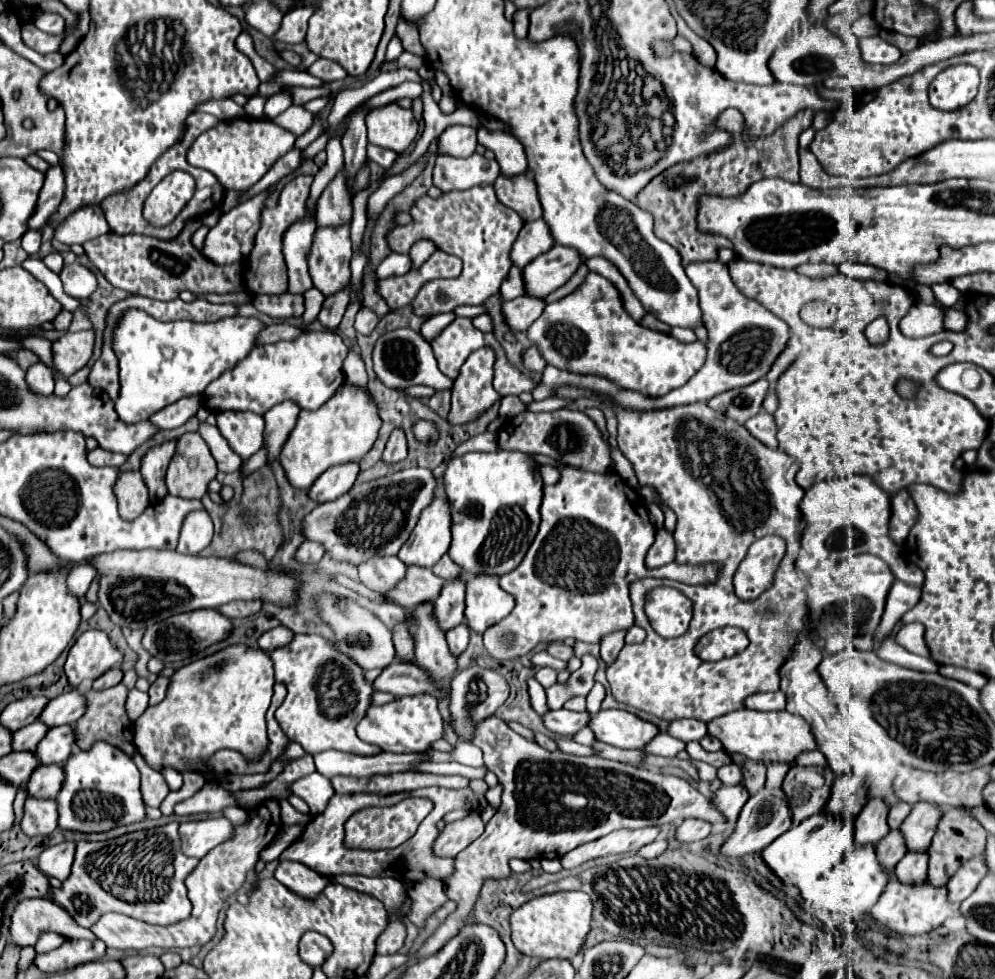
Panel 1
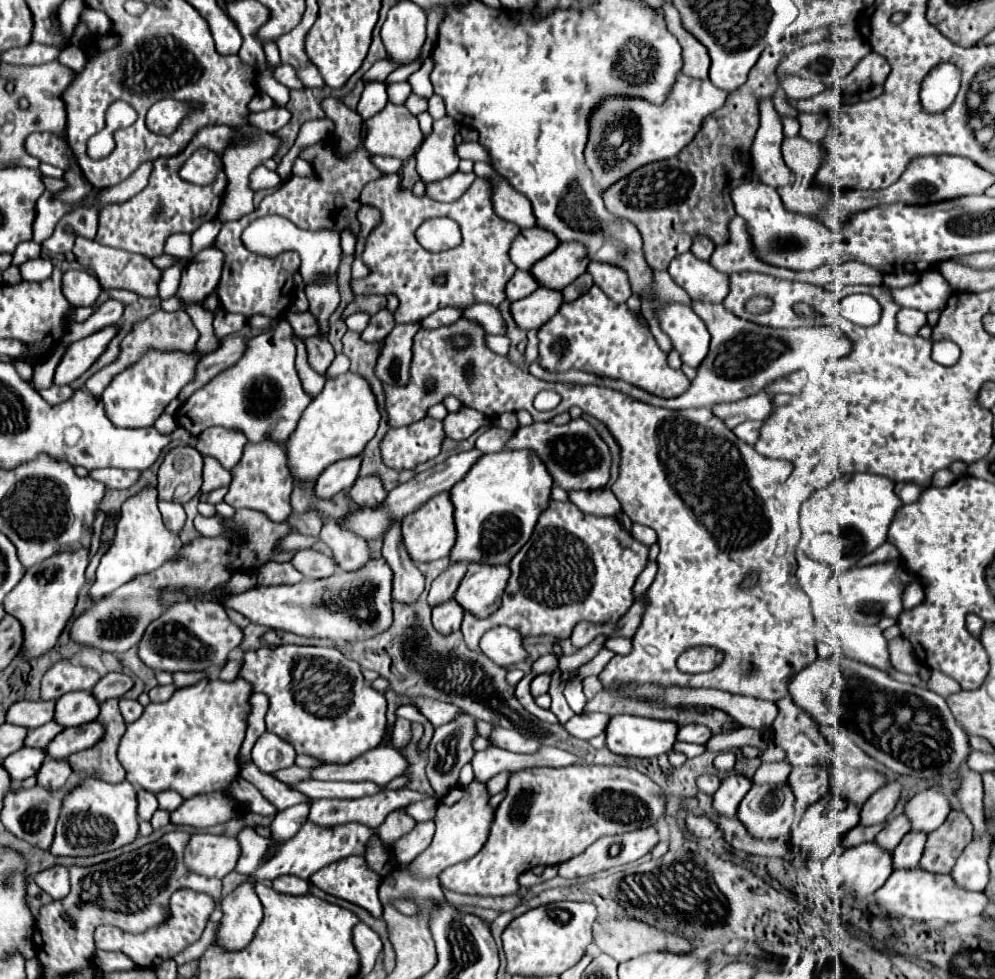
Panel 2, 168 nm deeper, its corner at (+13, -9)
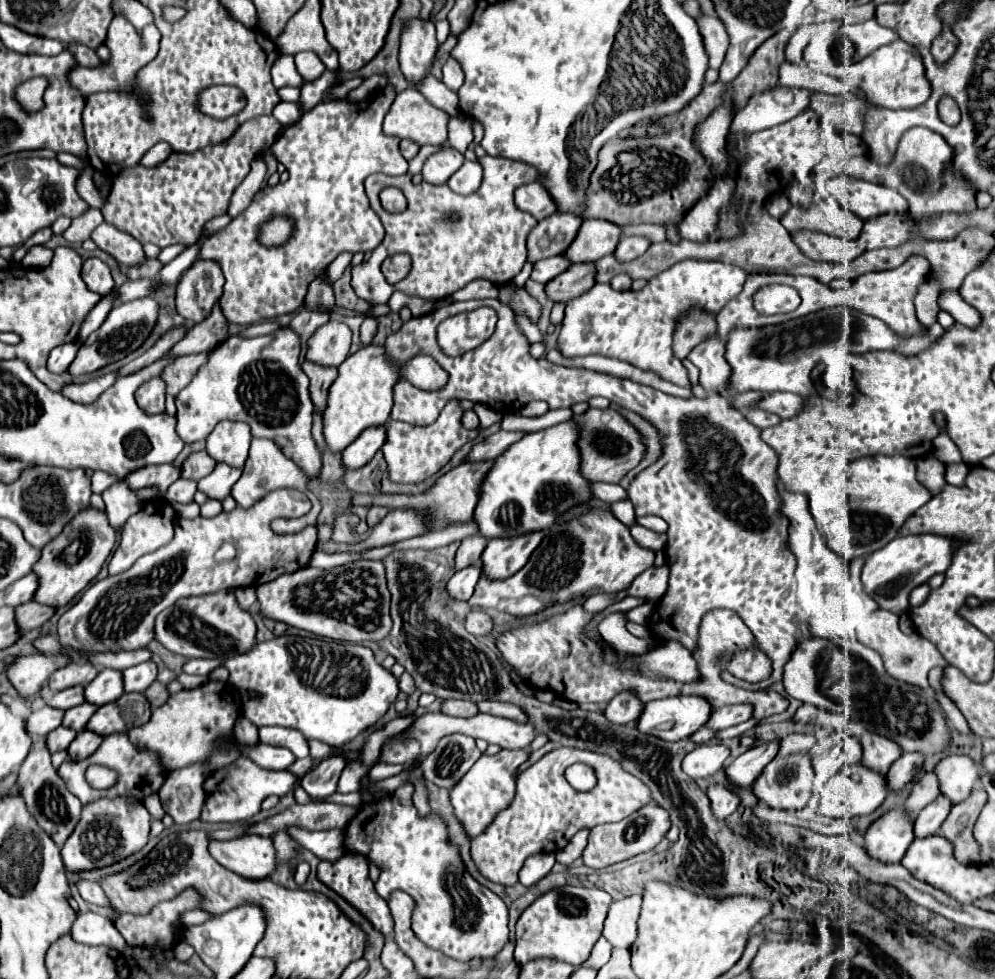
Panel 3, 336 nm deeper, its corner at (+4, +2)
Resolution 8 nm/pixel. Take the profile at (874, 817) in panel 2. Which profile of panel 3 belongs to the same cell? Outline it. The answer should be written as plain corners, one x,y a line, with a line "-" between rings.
902,753
886,775
888,785
892,789
902,789
920,773
922,763
924,763
924,757
920,757
920,753

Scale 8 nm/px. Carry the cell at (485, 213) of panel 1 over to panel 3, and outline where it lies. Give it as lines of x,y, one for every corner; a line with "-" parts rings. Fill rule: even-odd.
486,155
478,161
484,167
484,181
472,195
458,195
448,185
428,185
424,181
414,185
410,175
370,175
366,179
370,205
380,217
386,235
364,263
352,267
352,287
360,299
370,305
380,305
394,291
424,299
444,299
474,279
482,277
492,283
510,283
520,273
526,263
526,237
538,221
514,205
514,191
524,183
538,181
540,173
528,163
504,157
-
384,187
398,187
406,195
406,211
388,213
382,209
378,193
-
454,215
458,221
450,221
-
394,253
408,253
412,257
412,271
400,283
390,285
380,265

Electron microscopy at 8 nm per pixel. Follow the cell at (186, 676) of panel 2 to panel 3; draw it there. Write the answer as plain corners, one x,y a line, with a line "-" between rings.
284,635
274,637
270,641
254,645
248,653
236,655
224,663
230,671
228,683
236,689
254,689
258,699
250,699
248,705
242,705
244,717
248,717
254,725
280,725
300,731
306,739
318,739
332,747
352,741
364,729
374,725
384,717
388,707
396,701
398,679
386,671
380,663
376,663
374,653
356,643
342,641
326,641
322,637
300,637
300,635

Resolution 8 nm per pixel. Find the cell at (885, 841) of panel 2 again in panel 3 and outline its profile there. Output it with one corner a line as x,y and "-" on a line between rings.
934,771
924,773
912,787
912,793
906,801
906,811
916,817
928,803
932,803
940,795
940,781

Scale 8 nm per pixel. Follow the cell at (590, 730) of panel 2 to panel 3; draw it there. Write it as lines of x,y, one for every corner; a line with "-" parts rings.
622,691
618,693
606,707
604,715
608,717
608,721
612,723
618,723
618,725
624,725
624,723
630,723
630,721
636,721
642,713
642,707
644,703
636,697
634,691

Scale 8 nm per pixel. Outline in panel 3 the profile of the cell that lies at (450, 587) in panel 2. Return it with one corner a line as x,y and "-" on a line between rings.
480,535
466,537
466,539
462,541
458,553
456,553
456,571
464,569
464,567
468,567
468,565
478,565
486,543
488,543
488,539
486,539
486,537
480,537

